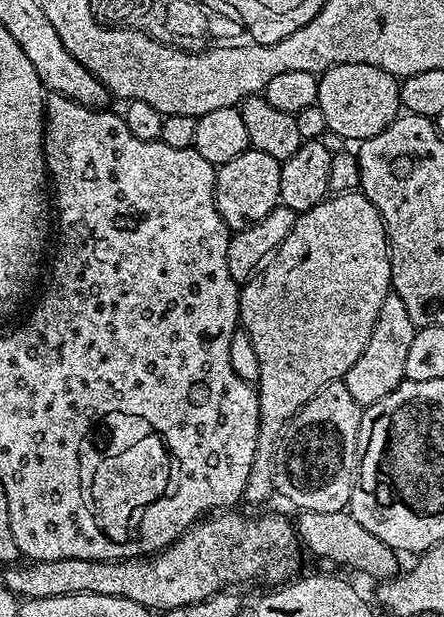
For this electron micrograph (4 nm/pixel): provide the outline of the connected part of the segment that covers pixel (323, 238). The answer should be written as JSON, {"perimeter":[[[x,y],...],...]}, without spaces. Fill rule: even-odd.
{"perimeter":[[[362,192],[336,193],[328,196],[326,201],[317,203],[309,211],[298,214],[295,219],[295,226],[279,248],[271,254],[269,260],[256,272],[255,276],[248,281],[239,290],[239,320],[242,332],[247,333],[253,345],[253,351],[257,355],[257,367],[259,368],[259,379],[257,382],[257,392],[259,394],[259,434],[257,435],[257,451],[253,459],[253,467],[249,479],[243,488],[242,500],[248,501],[251,505],[259,505],[262,501],[267,501],[270,497],[276,496],[275,491],[275,445],[279,437],[283,434],[283,428],[286,427],[292,415],[301,411],[317,391],[321,391],[329,383],[334,381],[343,381],[346,378],[349,367],[361,359],[361,351],[365,351],[365,343],[369,343],[369,335],[373,335],[373,327],[377,323],[377,315],[381,311],[381,303],[385,303],[387,294],[392,292],[391,287],[391,256],[387,253],[387,232],[383,226],[381,215],[377,207],[368,197],[363,196]]]}

